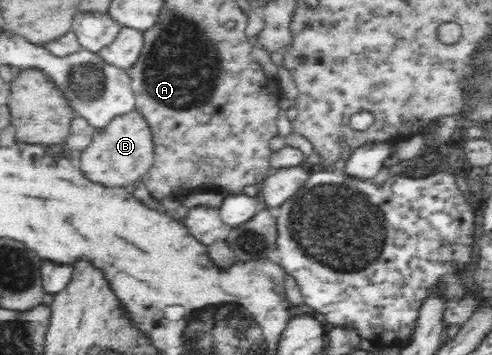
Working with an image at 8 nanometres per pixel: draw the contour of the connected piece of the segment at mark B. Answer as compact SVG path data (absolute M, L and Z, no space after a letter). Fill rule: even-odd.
M138 111L119 115L101 129L96 129L90 145L80 154L80 167L88 179L106 187L129 187L140 180L154 163L155 145L151 127Z

